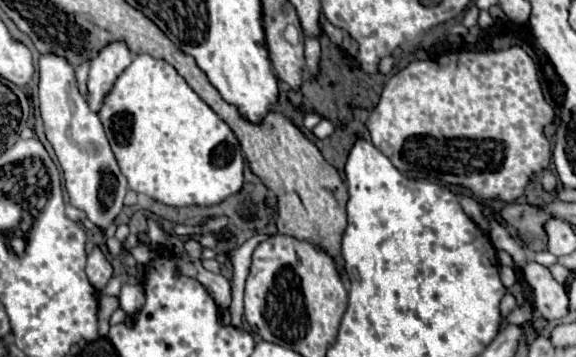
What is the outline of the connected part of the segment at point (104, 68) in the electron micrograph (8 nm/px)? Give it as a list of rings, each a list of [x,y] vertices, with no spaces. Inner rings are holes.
[[[123,41],[107,43],[107,47],[103,47],[103,51],[99,51],[97,59],[91,63],[89,83],[87,83],[91,111],[97,113],[101,109],[105,93],[111,89],[111,85],[123,73],[123,69],[129,67],[131,61],[133,61],[133,53],[129,51],[127,43],[123,43]]]

